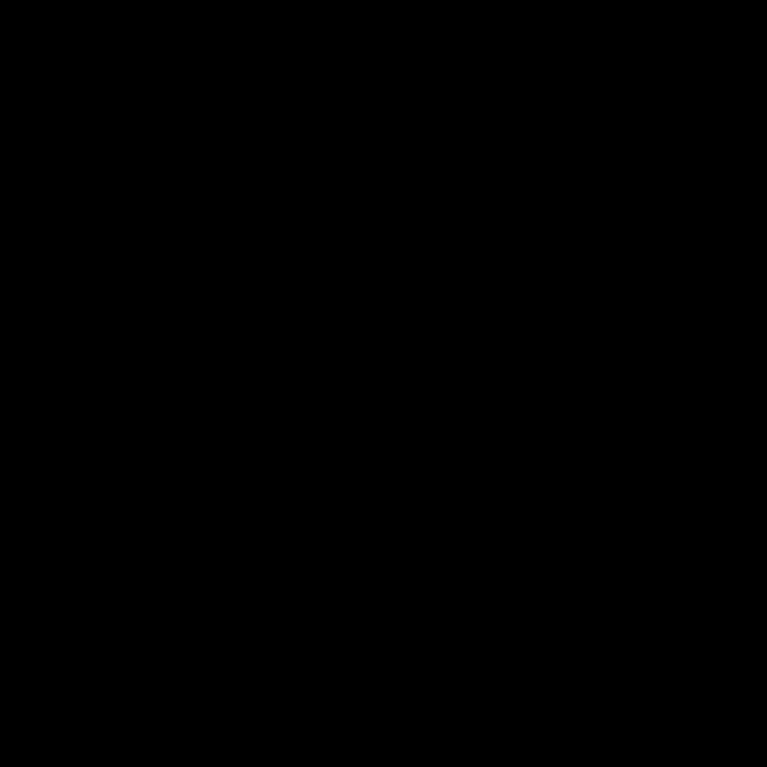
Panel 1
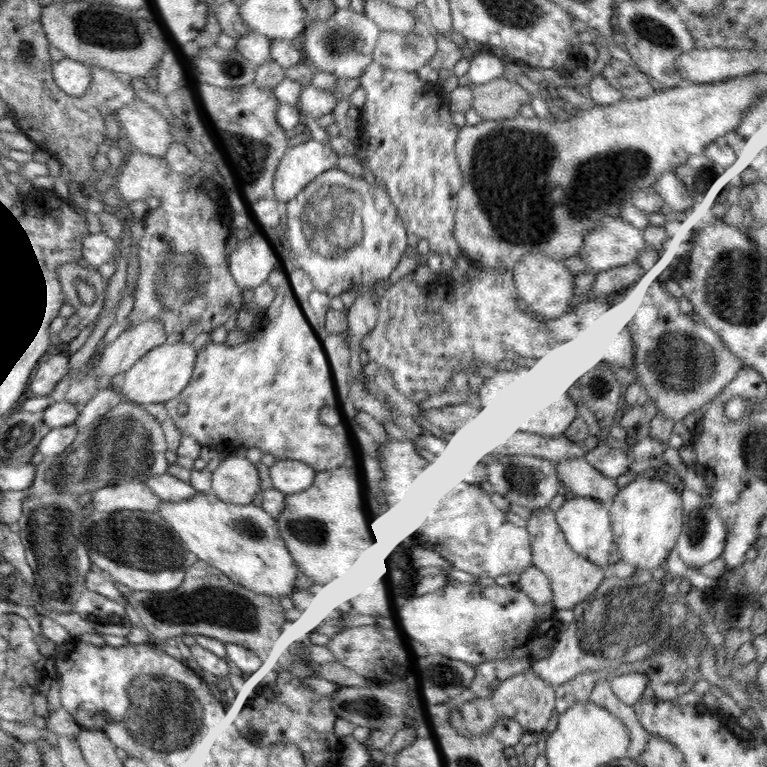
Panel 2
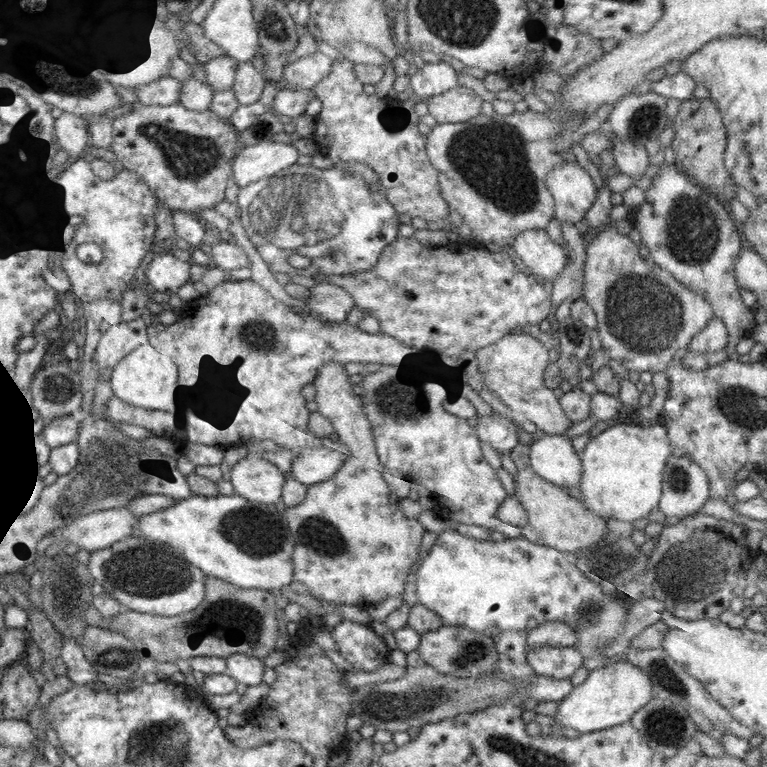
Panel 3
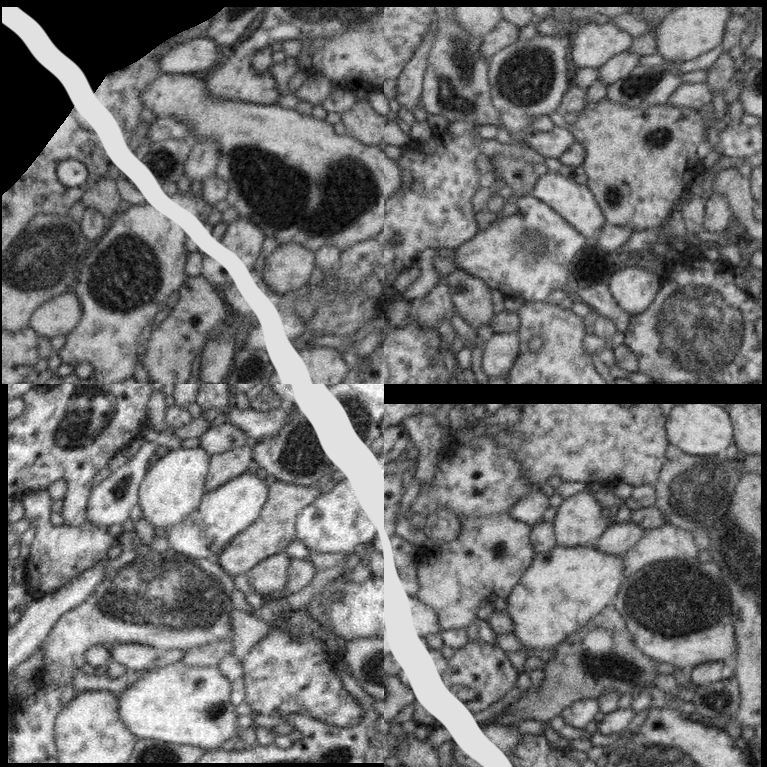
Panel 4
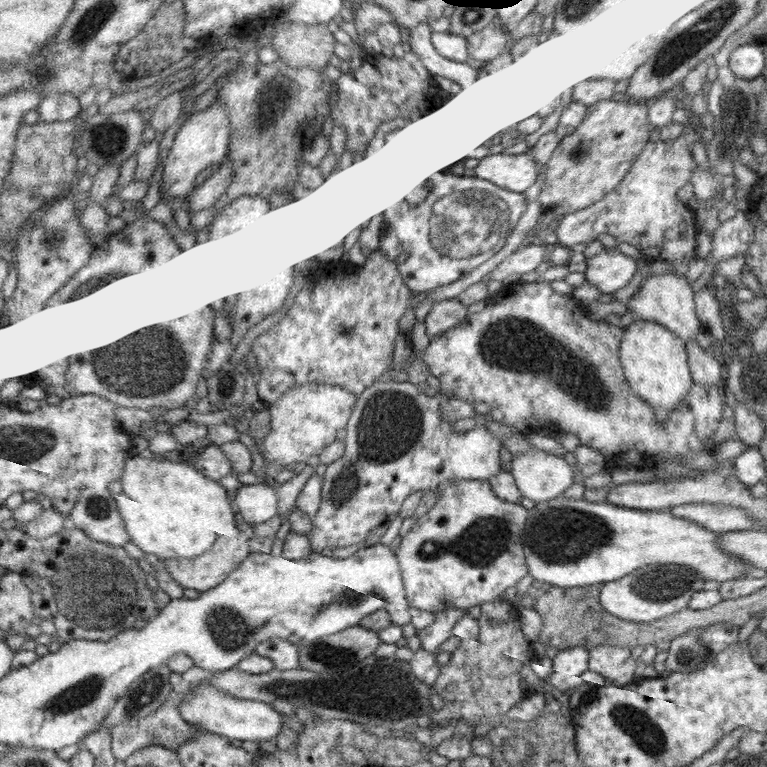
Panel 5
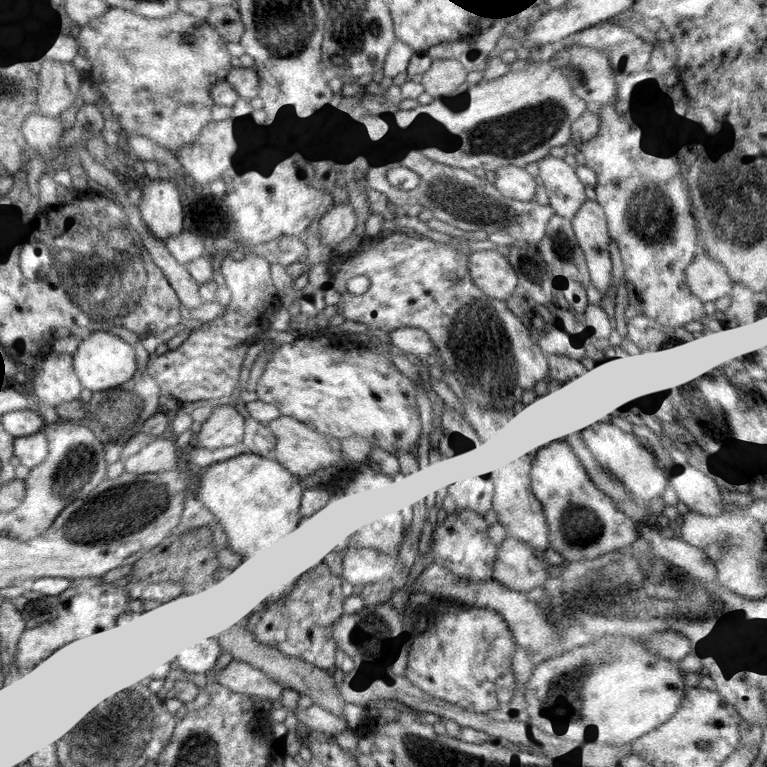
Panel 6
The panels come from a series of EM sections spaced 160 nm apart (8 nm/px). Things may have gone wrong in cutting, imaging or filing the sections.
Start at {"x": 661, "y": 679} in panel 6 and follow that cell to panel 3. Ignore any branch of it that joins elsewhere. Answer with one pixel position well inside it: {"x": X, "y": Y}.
{"x": 610, "y": 695}

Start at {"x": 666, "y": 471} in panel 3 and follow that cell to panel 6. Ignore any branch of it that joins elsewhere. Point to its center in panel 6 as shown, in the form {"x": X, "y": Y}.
{"x": 698, "y": 492}

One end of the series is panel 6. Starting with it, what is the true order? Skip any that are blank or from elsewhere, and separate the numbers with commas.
6, 4, 2, 3, 5

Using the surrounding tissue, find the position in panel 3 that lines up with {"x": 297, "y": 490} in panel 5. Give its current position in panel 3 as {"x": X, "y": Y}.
{"x": 515, "y": 446}

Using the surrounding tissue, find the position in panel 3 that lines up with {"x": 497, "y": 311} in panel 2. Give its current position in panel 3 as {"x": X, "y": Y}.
{"x": 504, "y": 270}

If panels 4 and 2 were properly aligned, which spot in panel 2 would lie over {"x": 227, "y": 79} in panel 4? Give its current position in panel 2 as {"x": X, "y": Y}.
{"x": 641, "y": 88}

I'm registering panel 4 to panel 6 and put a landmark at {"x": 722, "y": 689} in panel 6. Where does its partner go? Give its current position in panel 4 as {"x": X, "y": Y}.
{"x": 70, "y": 688}

